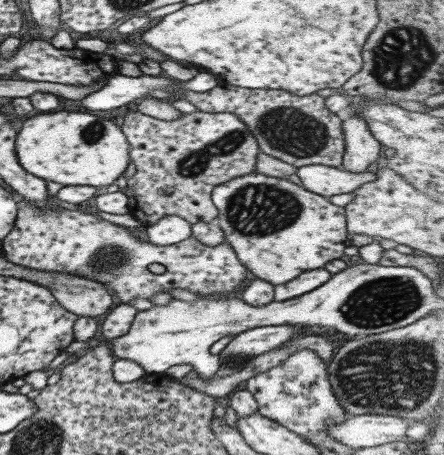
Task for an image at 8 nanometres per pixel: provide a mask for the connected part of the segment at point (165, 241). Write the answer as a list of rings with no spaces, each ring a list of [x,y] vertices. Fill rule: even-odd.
[[[165,215],[147,228],[148,241],[159,247],[175,245],[192,236],[192,226],[177,215]]]

